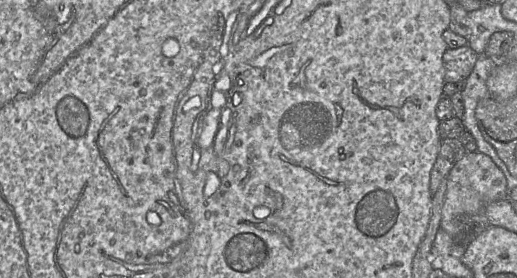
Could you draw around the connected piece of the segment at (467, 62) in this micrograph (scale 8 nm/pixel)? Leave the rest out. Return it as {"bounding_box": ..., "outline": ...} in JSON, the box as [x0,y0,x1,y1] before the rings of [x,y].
{"bounding_box":[443,46,478,83],"outline":[[[468,46],[447,48],[443,54],[444,83],[463,83],[475,66],[478,55]]]}

